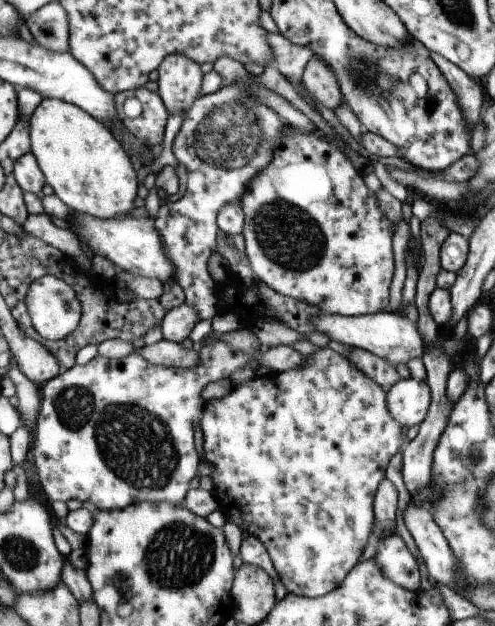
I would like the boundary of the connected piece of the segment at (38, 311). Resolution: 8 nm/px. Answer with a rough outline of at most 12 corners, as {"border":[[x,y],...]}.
{"border":[[56,275],[33,282],[27,302],[45,339],[62,340],[81,325],[71,284]]}

